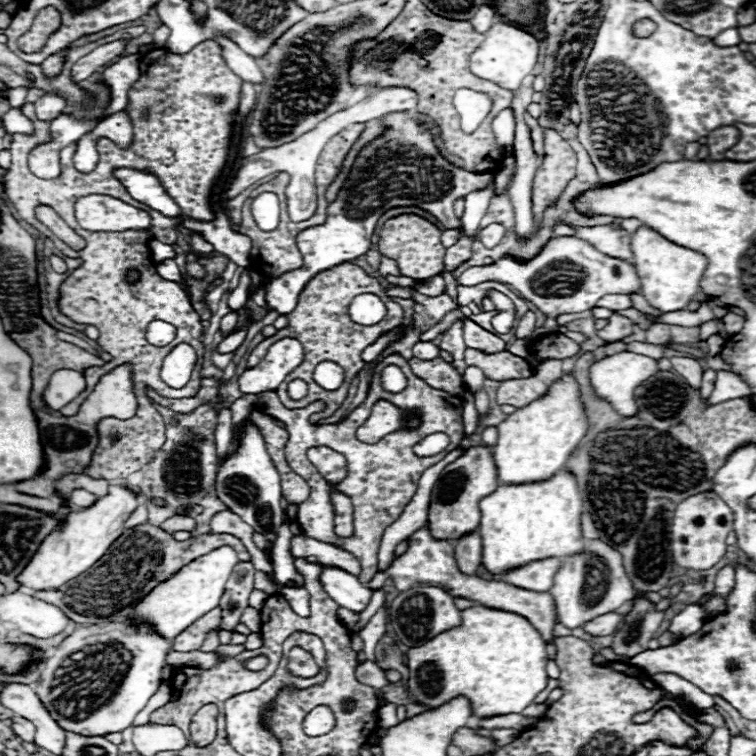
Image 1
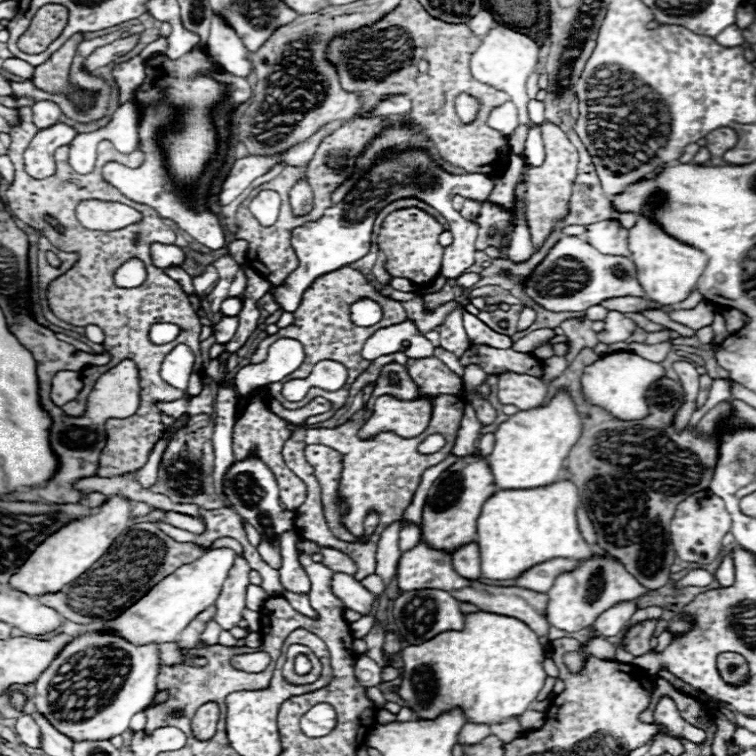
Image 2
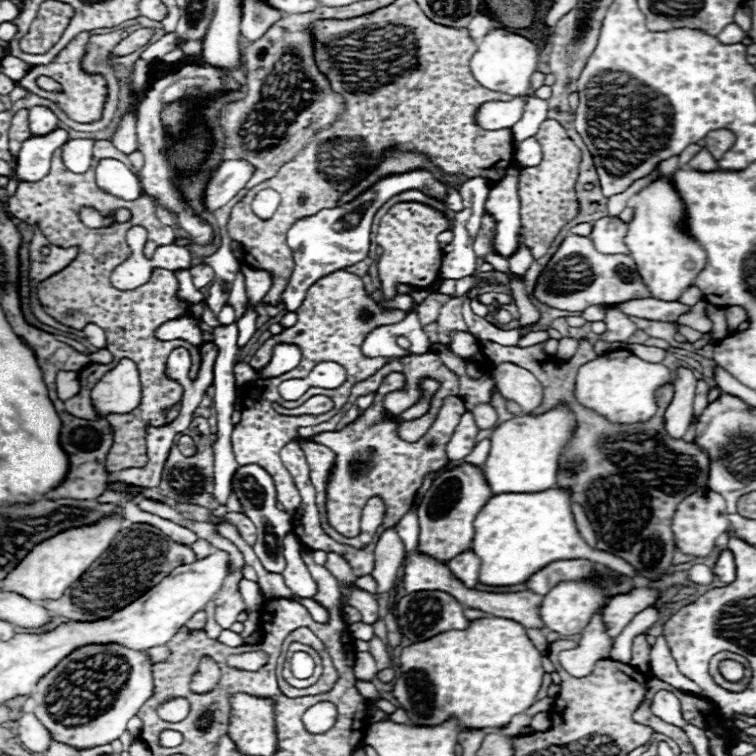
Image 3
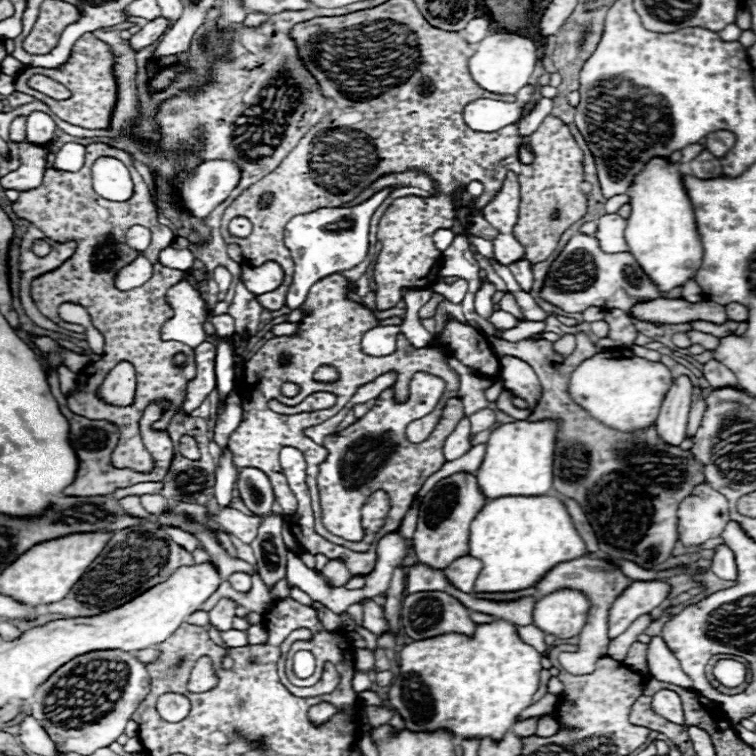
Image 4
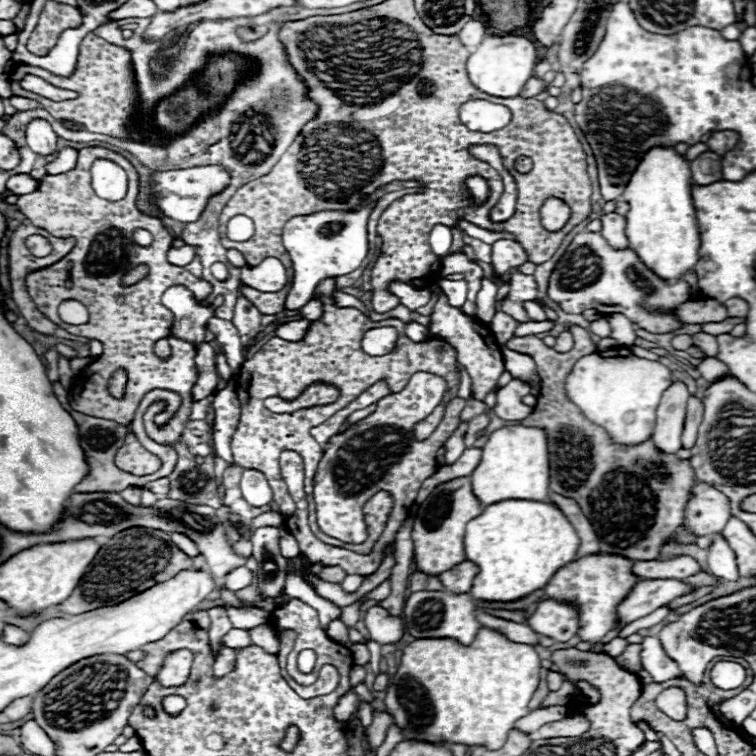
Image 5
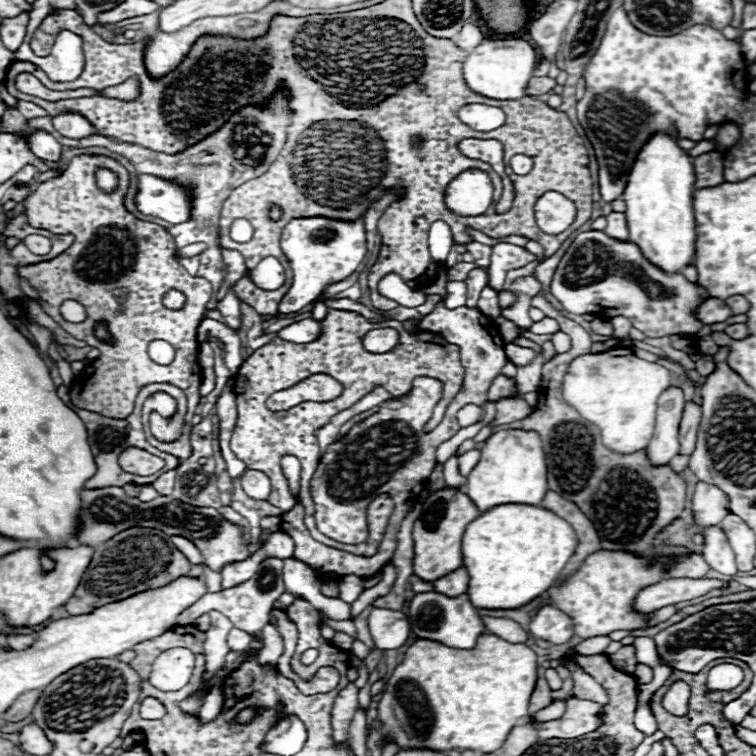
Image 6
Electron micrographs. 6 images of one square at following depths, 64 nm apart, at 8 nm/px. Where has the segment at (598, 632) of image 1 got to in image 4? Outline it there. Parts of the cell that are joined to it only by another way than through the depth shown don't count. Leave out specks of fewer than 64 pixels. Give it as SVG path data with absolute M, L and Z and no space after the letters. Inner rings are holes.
M632 582L608 612L608 636L620 636L638 616L652 612L670 592L666 582Z

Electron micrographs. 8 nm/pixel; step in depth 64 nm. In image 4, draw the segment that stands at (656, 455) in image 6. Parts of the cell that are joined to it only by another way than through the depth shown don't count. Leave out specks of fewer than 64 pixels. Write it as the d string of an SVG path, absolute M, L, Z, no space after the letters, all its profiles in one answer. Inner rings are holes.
M678 376L670 386L656 420L656 428L662 440L680 446L686 436L688 414L692 402L692 382L688 376Z

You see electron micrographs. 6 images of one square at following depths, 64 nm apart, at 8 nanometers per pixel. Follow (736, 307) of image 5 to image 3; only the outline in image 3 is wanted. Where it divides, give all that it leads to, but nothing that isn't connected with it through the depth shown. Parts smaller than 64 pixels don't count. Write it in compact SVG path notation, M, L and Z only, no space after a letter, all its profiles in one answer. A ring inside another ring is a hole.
M728 306L728 308L724 308L724 312L726 312L728 328L730 328L732 332L734 332L734 330L738 330L738 326L740 326L742 322L746 322L746 320L748 320L746 310L742 310L740 306Z

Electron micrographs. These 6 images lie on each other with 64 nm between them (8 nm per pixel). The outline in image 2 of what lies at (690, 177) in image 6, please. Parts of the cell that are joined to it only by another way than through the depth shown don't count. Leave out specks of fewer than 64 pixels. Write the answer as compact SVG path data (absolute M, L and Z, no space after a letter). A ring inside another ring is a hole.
M640 216L638 224L630 230L628 248L632 252L630 258L636 264L638 280L646 292L646 298L658 306L676 308L682 300L686 300L692 294L692 290L696 290L696 282L708 264L704 252L664 234L660 226L656 226L644 216Z

